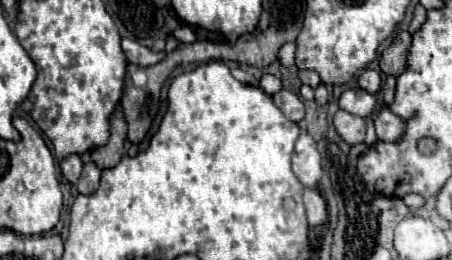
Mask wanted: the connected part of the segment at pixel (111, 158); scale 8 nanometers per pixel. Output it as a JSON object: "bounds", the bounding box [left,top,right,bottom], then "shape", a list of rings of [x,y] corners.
{"bounds":[91,106,127,170],"shape":[[[117,106],[115,112],[111,114],[111,138],[109,138],[109,142],[103,148],[95,148],[91,152],[91,160],[101,170],[107,170],[107,168],[119,164],[119,160],[123,158],[123,152],[125,152],[125,134],[127,134],[127,124],[125,124],[121,108]]]}

